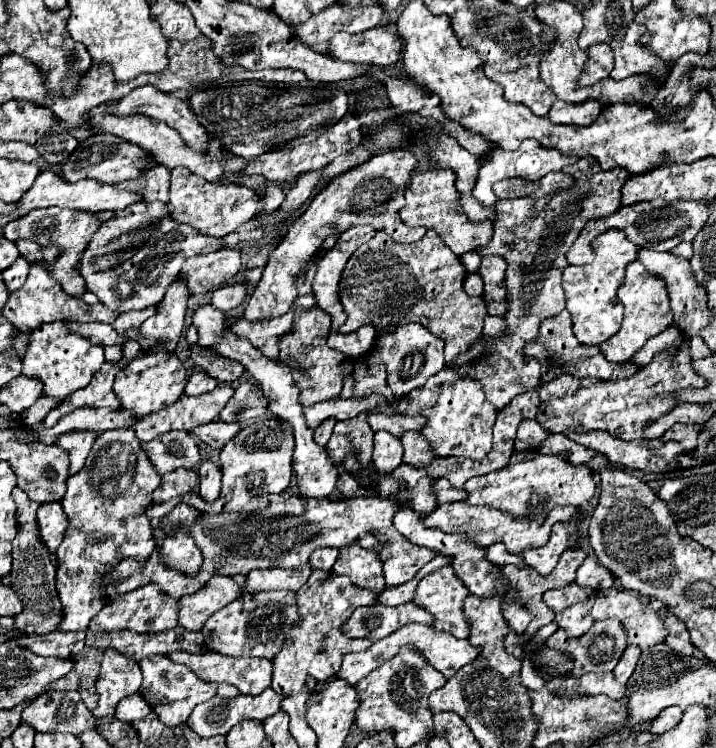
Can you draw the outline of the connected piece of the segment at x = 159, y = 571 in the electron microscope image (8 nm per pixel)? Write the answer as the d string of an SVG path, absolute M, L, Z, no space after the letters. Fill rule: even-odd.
M290 491L280 495L270 495L268 505L264 509L254 509L252 513L232 515L232 513L202 513L194 523L194 541L196 547L202 551L202 567L200 571L190 577L182 571L172 571L160 559L160 547L166 539L166 531L156 525L152 529L154 537L154 551L146 563L138 563L136 559L124 559L118 569L118 577L108 585L108 597L116 599L136 587L144 587L148 583L156 583L172 597L184 597L196 593L200 587L208 583L212 575L248 575L252 569L268 569L268 567L282 567L282 569L296 569L308 563L310 553L320 547L350 547L360 545L364 549L376 551L384 559L384 577L388 587L398 587L410 579L436 555L424 547L416 547L408 543L394 527L392 519L396 513L396 503L390 499L380 497L352 497L340 503L332 503L330 499L300 499ZM376 535L384 535L392 539L388 547L380 547L376 543ZM124 567L124 573L120 573Z

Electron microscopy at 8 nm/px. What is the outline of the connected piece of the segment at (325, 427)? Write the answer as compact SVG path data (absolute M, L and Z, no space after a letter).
M333 417L322 422L322 424L314 430L314 441L319 445L325 446L332 435L335 423L336 420Z

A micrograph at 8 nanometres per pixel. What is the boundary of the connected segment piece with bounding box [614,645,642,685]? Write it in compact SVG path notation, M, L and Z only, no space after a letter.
M630 645L628 651L624 651L620 663L618 663L616 669L614 669L614 675L616 675L616 681L618 681L618 683L626 685L626 681L630 679L632 671L634 671L634 667L636 667L636 663L638 663L640 653L642 653L642 651L640 651L640 647L636 647L636 645Z

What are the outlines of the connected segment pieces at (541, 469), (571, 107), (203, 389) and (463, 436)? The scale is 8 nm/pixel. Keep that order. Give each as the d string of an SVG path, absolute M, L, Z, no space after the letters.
M534 449L514 451L514 453L520 453L522 461L518 463L512 461L498 471L474 477L464 485L464 489L468 491L466 503L488 505L510 515L520 515L532 521L540 521L546 519L546 515L556 505L586 505L592 499L596 485L592 479L592 471L588 467L574 467L562 457L540 455Z
M588 99L586 103L556 101L548 113L548 119L564 125L590 125L602 113L602 109L602 103L596 99Z
M194 371L188 379L188 385L186 385L186 395L202 395L202 393L208 393L212 391L214 387L218 385L218 381L214 377L210 377L208 373L204 371Z
M452 369L432 375L424 387L414 389L396 405L401 415L426 415L428 423L422 429L438 455L482 459L492 447L492 427L496 421L496 407L484 397L484 389L470 377L462 377Z

